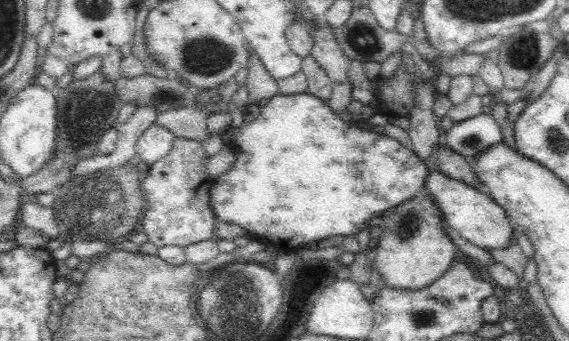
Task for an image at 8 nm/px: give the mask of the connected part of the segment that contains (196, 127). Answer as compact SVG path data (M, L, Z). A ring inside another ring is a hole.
M194 106L169 109L156 115L154 123L170 130L175 136L186 139L196 139L206 142L212 133L207 128L207 109L200 110Z

